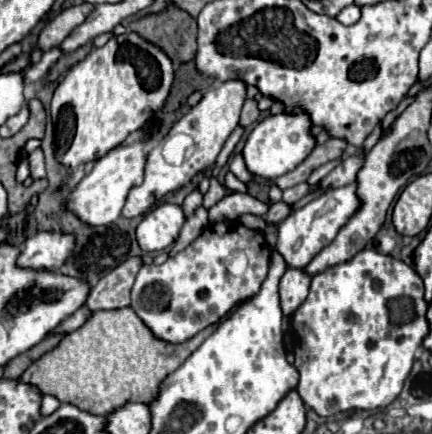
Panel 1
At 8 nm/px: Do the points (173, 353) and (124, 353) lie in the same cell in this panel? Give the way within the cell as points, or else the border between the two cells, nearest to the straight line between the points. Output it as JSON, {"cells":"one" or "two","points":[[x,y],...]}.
{"cells":"one","points":[[148,348]]}

